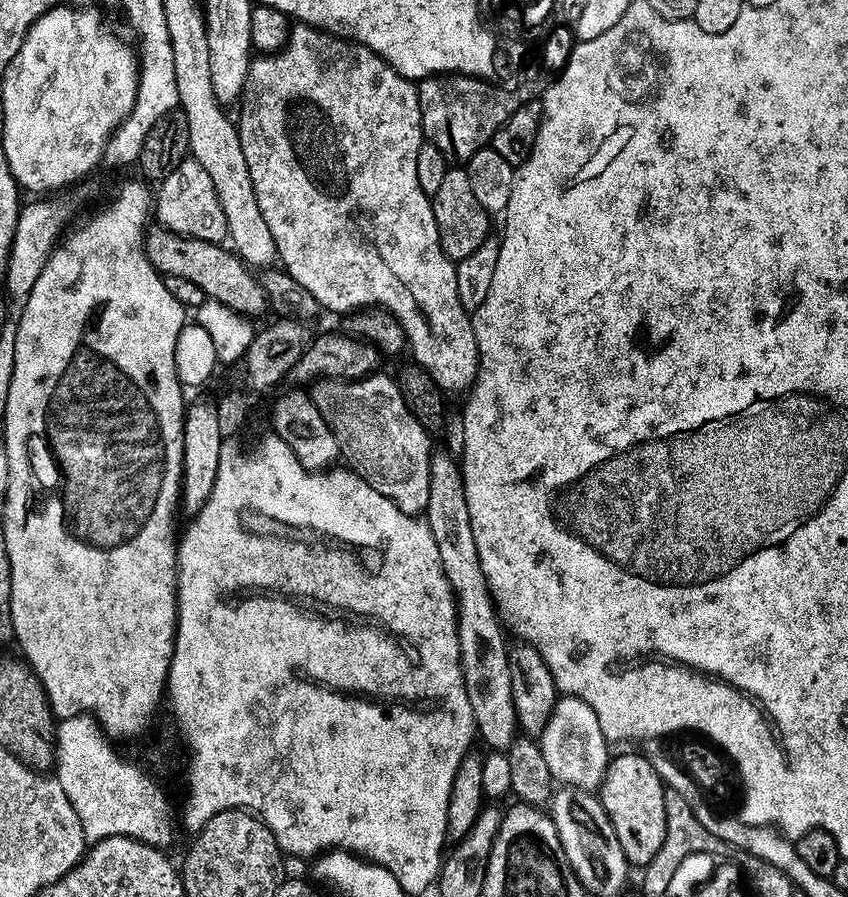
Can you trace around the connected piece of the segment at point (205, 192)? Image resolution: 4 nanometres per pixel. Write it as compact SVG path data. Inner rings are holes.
M187 158L168 176L160 196L158 192L159 223L176 234L205 242L220 242L228 236L228 223L214 178L196 158Z

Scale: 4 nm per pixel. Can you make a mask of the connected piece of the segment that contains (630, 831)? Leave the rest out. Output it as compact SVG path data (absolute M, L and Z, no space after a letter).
M620 756L611 761L608 766L608 776L604 779L602 785L602 803L604 808L608 812L608 817L612 820L612 825L616 828L616 833L618 834L618 842L622 842L622 850L626 854L629 865L635 866L636 864L640 867L640 870L647 869L650 862L654 862L654 857L657 856L658 850L662 850L662 842L666 842L666 798L664 793L666 791L666 785L660 778L660 774L657 765L651 764L644 756Z

